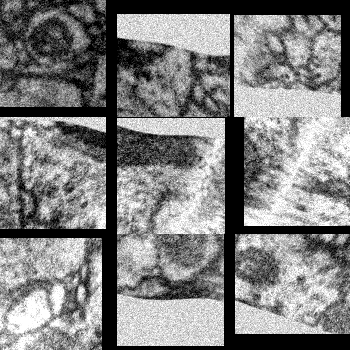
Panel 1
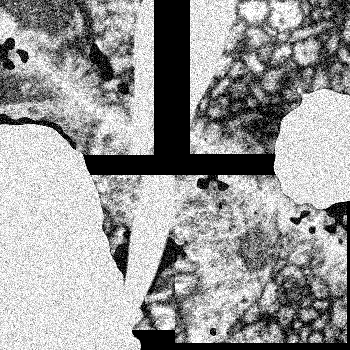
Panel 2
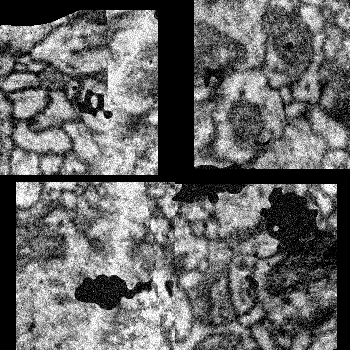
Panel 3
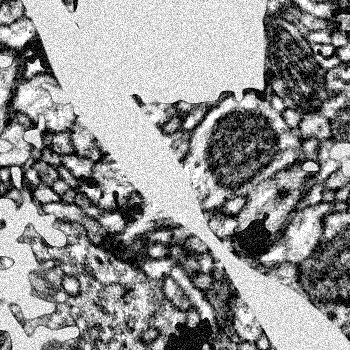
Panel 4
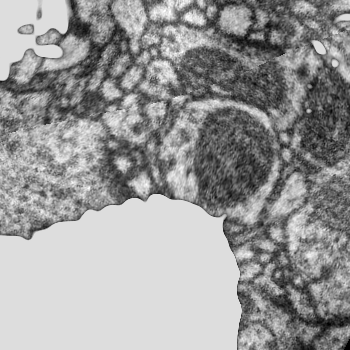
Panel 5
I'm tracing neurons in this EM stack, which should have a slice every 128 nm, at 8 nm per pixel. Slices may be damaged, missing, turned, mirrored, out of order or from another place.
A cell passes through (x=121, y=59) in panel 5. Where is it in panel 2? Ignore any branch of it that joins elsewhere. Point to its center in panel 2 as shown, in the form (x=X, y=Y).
(x=239, y=89)

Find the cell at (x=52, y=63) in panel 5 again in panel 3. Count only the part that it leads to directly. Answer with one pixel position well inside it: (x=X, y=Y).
(x=25, y=166)

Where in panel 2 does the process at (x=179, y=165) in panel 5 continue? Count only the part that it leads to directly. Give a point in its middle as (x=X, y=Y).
(x=299, y=256)

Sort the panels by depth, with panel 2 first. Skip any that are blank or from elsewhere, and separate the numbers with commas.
2, 1, 3, 4, 5

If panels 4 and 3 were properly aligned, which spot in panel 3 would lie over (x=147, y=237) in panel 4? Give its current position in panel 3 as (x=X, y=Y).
(x=174, y=205)

